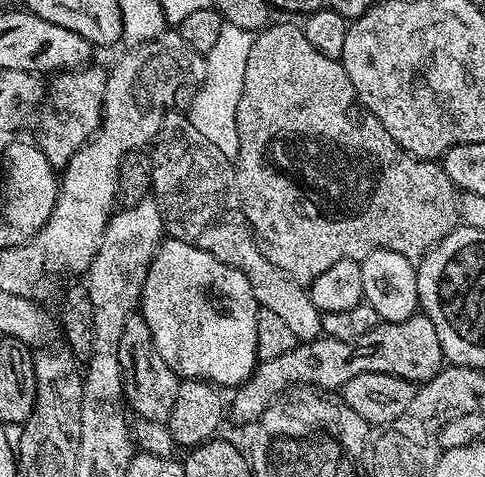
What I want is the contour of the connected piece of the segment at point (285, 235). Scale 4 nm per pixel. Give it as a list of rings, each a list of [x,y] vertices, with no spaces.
[[[272,22],[255,35],[253,49],[249,49],[249,62],[245,65],[245,85],[241,93],[241,101],[237,101],[237,141],[239,142],[239,157],[234,160],[235,176],[237,177],[237,189],[241,197],[241,205],[245,217],[251,226],[251,232],[255,234],[255,244],[281,269],[290,279],[297,283],[310,285],[315,278],[325,273],[327,269],[339,261],[353,259],[361,261],[369,253],[374,251],[392,251],[401,253],[407,259],[418,261],[422,259],[433,245],[437,245],[446,237],[453,228],[460,226],[459,196],[455,182],[447,176],[442,162],[429,159],[416,159],[389,133],[384,126],[373,117],[367,117],[364,123],[355,123],[351,116],[351,106],[356,106],[357,96],[353,89],[353,81],[349,81],[349,73],[345,73],[342,62],[337,59],[325,57],[309,45],[309,37],[305,37],[302,26],[296,23]]]

